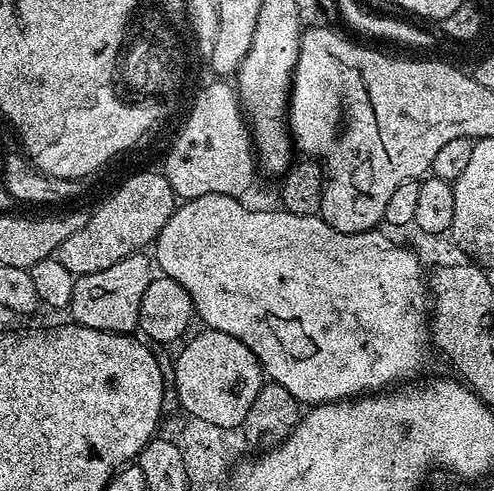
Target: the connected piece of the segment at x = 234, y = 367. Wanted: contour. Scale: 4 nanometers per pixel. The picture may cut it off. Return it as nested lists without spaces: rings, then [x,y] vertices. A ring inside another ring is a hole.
[[[203,328],[201,332],[181,346],[183,349],[179,351],[178,362],[174,365],[173,392],[174,389],[178,392],[178,401],[189,416],[224,429],[242,426],[264,382],[260,363],[256,355],[240,343],[240,339],[215,329]]]

